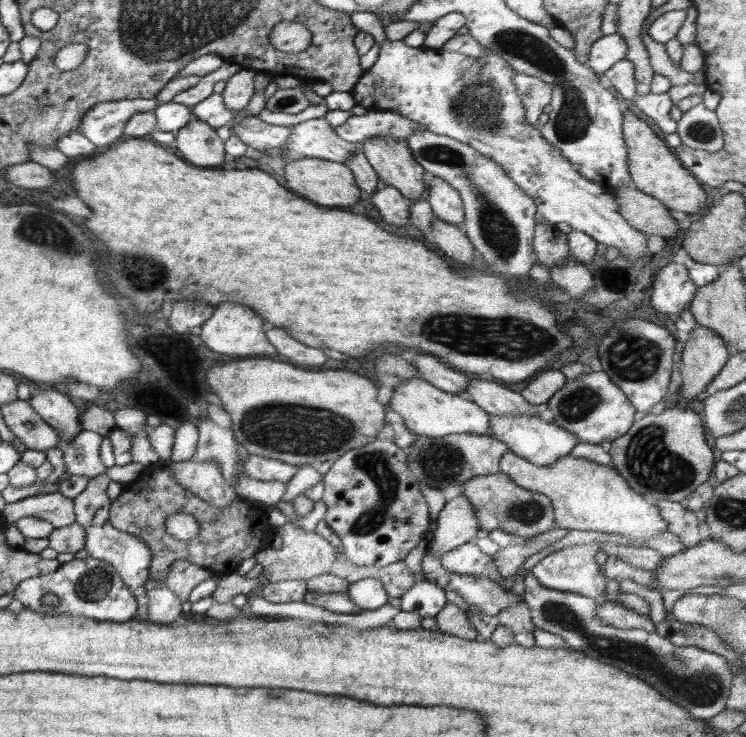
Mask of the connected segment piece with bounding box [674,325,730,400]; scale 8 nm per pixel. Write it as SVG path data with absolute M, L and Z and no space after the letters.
M696 325L692 329L691 337L684 343L681 356L684 367L680 371L682 385L674 400L678 400L680 396L686 396L686 398L704 396L710 390L711 381L722 370L729 358L730 351L726 349L726 343L722 341L722 337L712 329Z

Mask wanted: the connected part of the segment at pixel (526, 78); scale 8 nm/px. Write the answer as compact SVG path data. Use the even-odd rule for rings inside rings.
M520 73L514 74L512 81L516 85L516 92L522 97L522 105L526 107L526 121L539 127L538 116L551 101L552 86L544 80Z

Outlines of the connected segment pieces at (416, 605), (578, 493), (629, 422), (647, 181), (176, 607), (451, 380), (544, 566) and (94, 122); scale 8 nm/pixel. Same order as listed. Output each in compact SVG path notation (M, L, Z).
M418 581L400 596L399 608L404 612L415 612L424 618L435 617L448 603L446 591L432 582Z
M508 450L502 454L500 471L518 486L544 494L550 499L556 529L626 536L630 544L646 544L648 540L669 532L668 522L660 514L660 508L655 502L647 501L642 494L634 491L613 466L571 455L558 458L558 462L552 466L536 466Z
M603 370L586 372L574 381L567 380L565 386L547 403L554 414L553 423L576 434L582 443L611 443L626 434L639 416L626 394L614 385Z
M629 109L623 113L622 132L628 148L628 170L632 183L638 190L657 198L668 210L696 214L707 207L706 192L699 180L682 166L665 141Z
M168 587L148 590L148 618L159 625L173 623L182 613L182 601Z
M418 352L411 363L418 369L420 378L449 394L461 395L471 382L469 374L455 370L451 366L447 367L444 361L432 355Z
M591 542L588 544L578 544L564 547L556 552L542 558L534 567L531 568L532 574L542 586L560 592L578 593L582 596L596 600L602 596L606 598L606 581L601 575L596 563L596 553L600 550L602 542Z
M156 97L98 102L86 110L78 130L97 147L108 147L126 137L124 126L134 114L154 112L157 106Z

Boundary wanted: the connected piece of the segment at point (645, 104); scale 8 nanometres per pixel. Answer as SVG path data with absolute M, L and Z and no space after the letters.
M648 92L646 95L638 95L636 93L634 99L638 108L644 114L652 116L656 126L659 126L665 135L676 132L677 122L668 116L673 105L668 93L654 94Z

